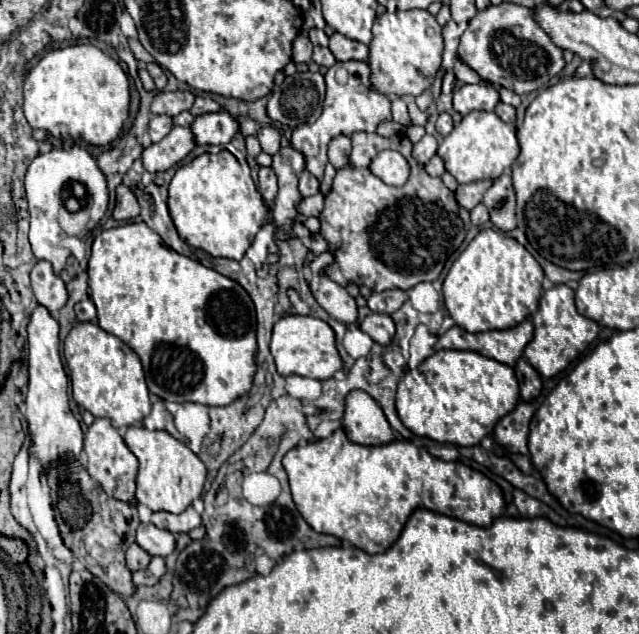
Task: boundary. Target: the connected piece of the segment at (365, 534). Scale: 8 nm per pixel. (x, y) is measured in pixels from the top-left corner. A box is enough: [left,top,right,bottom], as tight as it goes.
[282,429,506,555]

